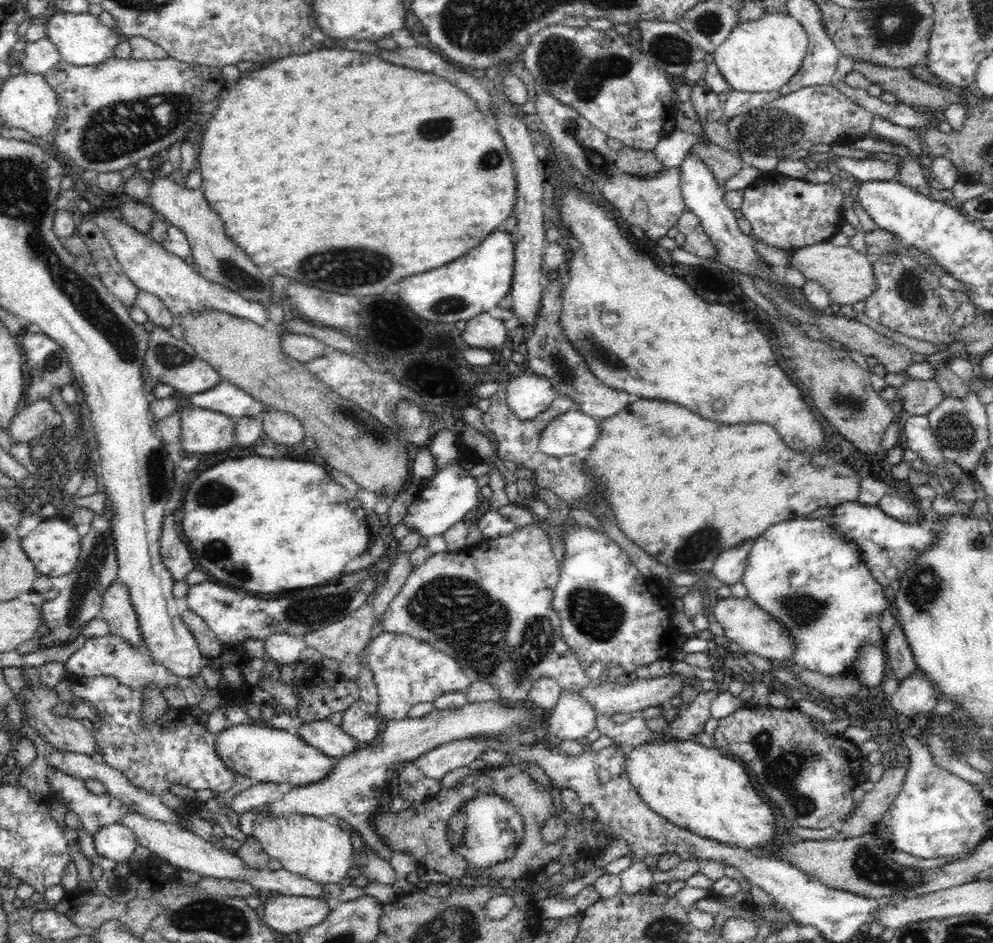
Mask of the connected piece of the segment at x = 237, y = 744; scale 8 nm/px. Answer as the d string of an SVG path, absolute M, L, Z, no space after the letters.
M248 721L246 725L227 726L215 736L224 767L235 776L243 775L256 783L273 782L278 785L286 782L296 788L320 784L335 772L339 764L339 760L330 760L319 748L304 742L297 734L272 729L267 723Z

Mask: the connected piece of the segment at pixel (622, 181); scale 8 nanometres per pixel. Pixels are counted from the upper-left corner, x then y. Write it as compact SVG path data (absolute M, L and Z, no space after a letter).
M679 166L664 168L652 176L616 174L602 182L601 193L606 202L618 211L622 220L642 228L649 241L658 242L667 236L672 227L677 226L680 216L687 210L681 193L680 175Z

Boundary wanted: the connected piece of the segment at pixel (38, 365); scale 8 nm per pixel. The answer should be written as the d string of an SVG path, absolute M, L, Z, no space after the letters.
M28 329L28 334L22 334L22 349L26 354L25 370L32 378L24 394L25 406L40 398L50 400L56 388L61 390L72 383L68 356L50 336Z

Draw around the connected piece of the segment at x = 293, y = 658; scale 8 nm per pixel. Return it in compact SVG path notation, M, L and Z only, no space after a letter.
M271 634L263 641L267 656L273 658L274 661L277 660L277 662L283 664L292 664L293 662L298 662L298 660L300 659L299 654L307 646L307 644L305 643L304 635Z

